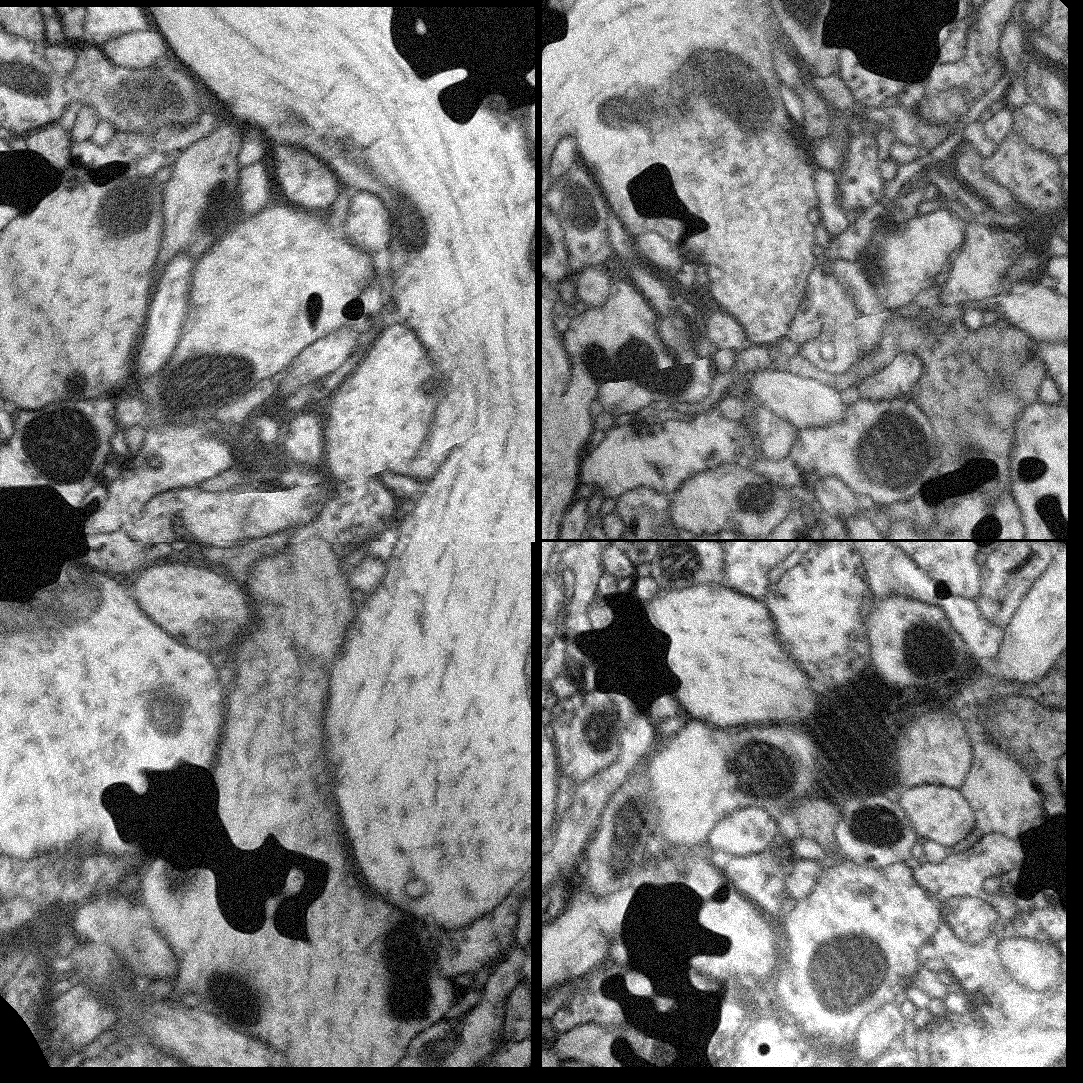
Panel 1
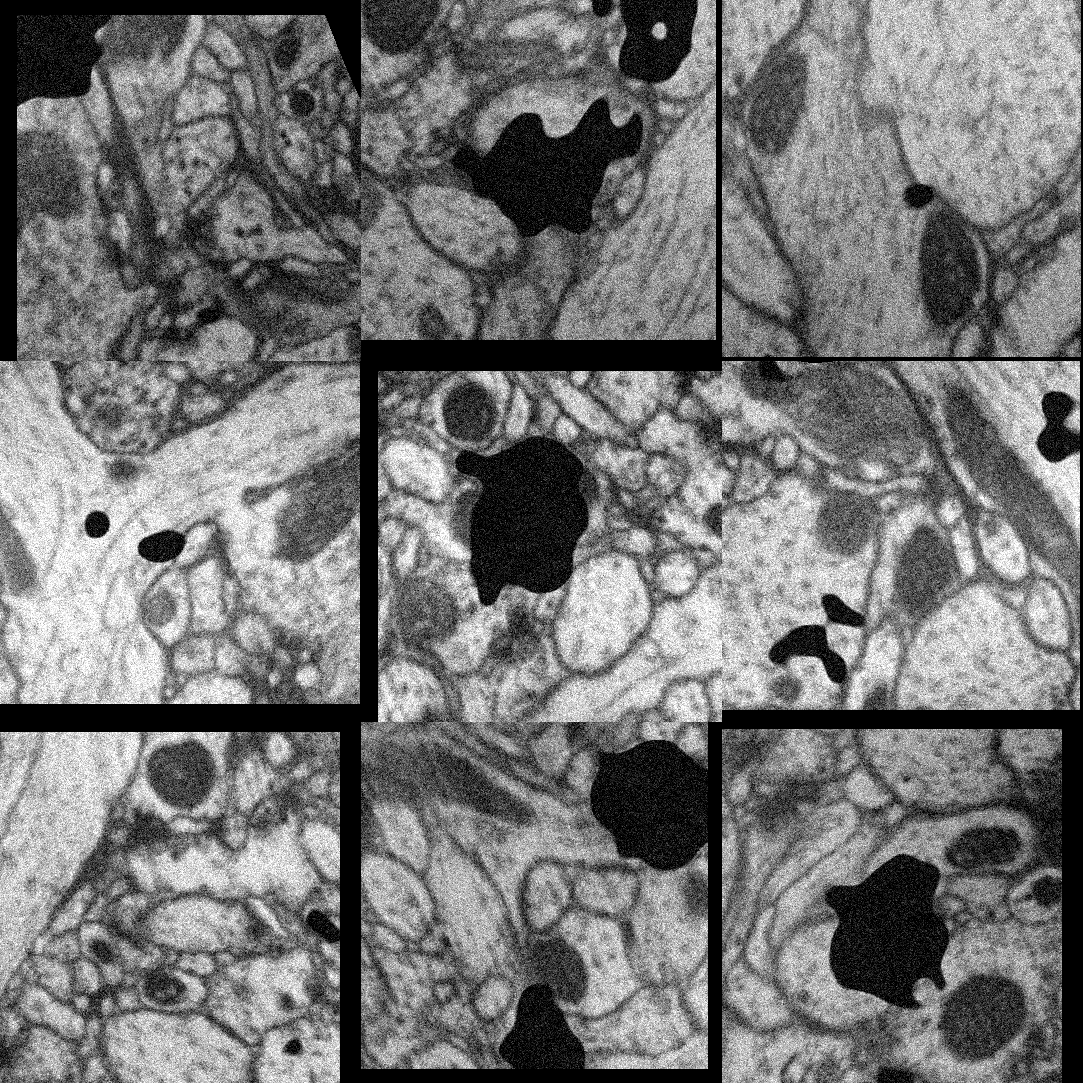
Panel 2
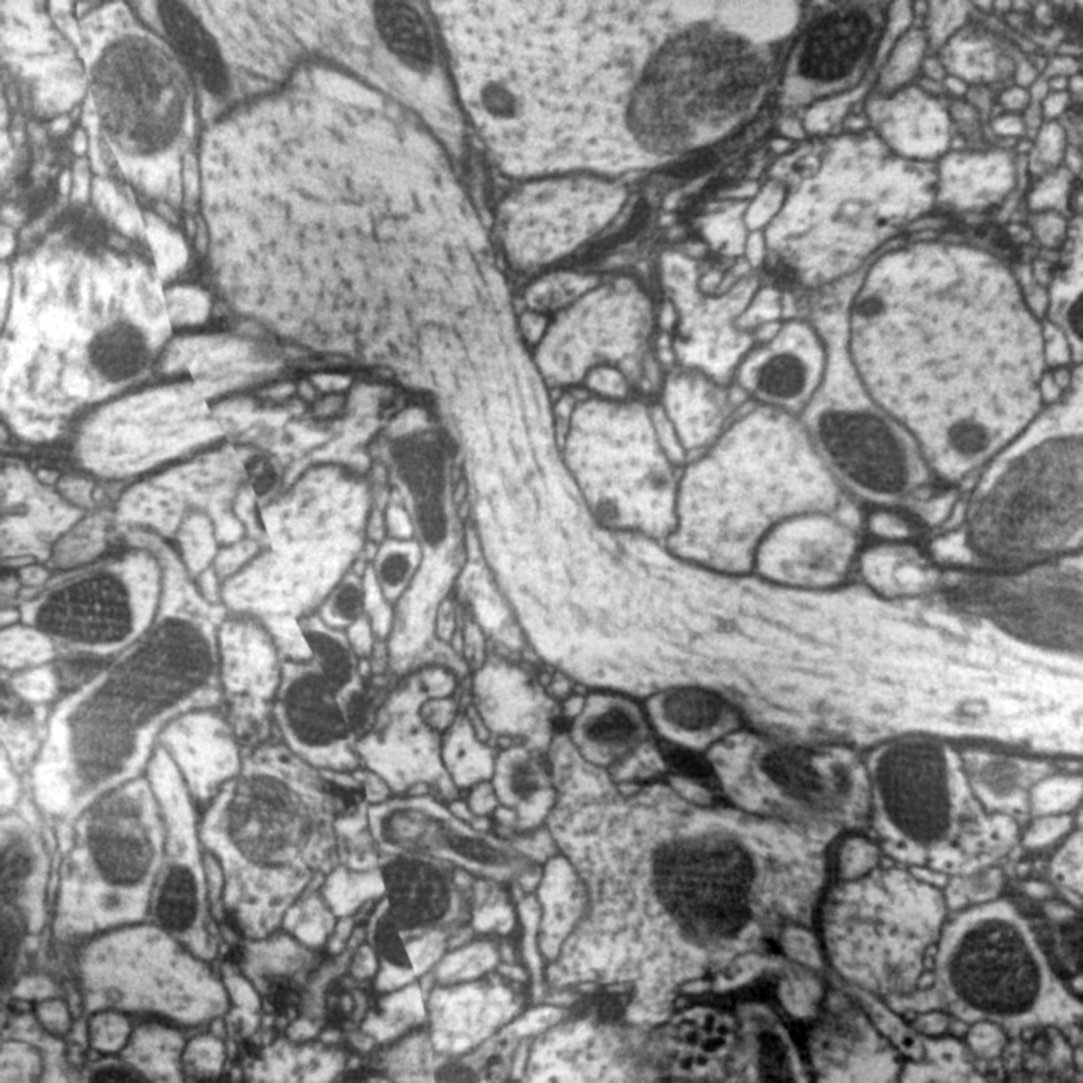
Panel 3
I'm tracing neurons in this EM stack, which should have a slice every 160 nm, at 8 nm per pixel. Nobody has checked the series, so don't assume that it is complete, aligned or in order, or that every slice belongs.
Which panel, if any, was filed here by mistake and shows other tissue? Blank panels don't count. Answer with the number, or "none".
none

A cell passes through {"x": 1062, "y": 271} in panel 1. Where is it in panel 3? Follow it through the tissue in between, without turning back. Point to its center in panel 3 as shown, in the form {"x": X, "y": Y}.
{"x": 389, "y": 1017}

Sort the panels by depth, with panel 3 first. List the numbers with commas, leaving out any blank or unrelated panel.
3, 2, 1

